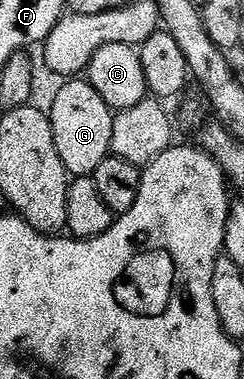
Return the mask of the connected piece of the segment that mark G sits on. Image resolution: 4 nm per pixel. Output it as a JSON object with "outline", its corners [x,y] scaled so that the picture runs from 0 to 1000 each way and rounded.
{"outline":[[[299,206],[217,253],[217,277],[193,285],[193,303],[225,354],[225,396],[258,417],[258,438],[287,467],[377,464],[381,454],[455,406],[455,343],[467,288],[365,222],[361,208]]]}

